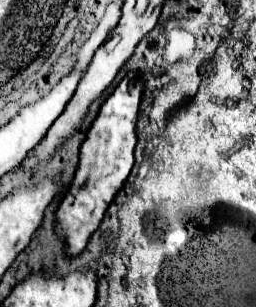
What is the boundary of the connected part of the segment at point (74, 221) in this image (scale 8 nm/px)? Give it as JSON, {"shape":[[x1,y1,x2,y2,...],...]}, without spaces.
{"shape":[[127,71,123,81,105,99,97,119,87,131,87,139,81,145,81,159,75,171,75,179,57,209,57,231,63,233,69,255,79,255,85,249,91,233,99,227,109,203,131,173,131,167,135,163,133,151,137,145,137,117,143,87,145,81,141,79,141,75,135,71]]}

